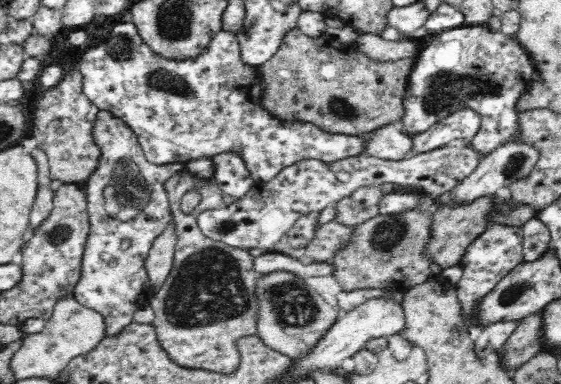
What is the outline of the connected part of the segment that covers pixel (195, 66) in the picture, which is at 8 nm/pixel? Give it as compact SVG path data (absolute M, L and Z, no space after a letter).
M122 22L122 24L114 25L111 30L110 35L106 40L92 48L87 48L78 62L78 71L82 73L83 76L83 92L86 97L88 97L100 110L111 112L116 118L122 120L127 127L130 127L132 131L135 132L138 142L143 148L145 157L152 162L152 164L170 164L170 162L181 162L185 163L190 159L197 156L211 156L213 157L216 153L226 152L226 151L238 151L246 167L250 171L251 177L256 182L268 182L273 178L276 178L280 174L281 170L284 170L287 166L297 163L301 160L306 159L318 159L329 162L336 162L337 160L344 160L352 156L360 155L370 155L373 157L378 157L386 160L406 160L408 157L414 155L414 143L412 143L413 136L416 134L410 133L404 134L401 131L401 127L398 124L388 124L388 126L378 128L373 132L364 133L363 135L347 135L347 134L332 134L323 131L312 123L302 123L302 122L284 122L283 120L275 119L268 112L264 111L259 105L259 100L262 97L262 81L261 75L258 72L258 68L248 66L242 62L240 58L239 44L235 33L230 33L228 31L218 32L214 35L212 42L210 42L209 48L198 58L193 58L190 60L168 60L163 59L160 55L152 52L150 48L142 42L138 31L136 30L135 24L132 22Z

